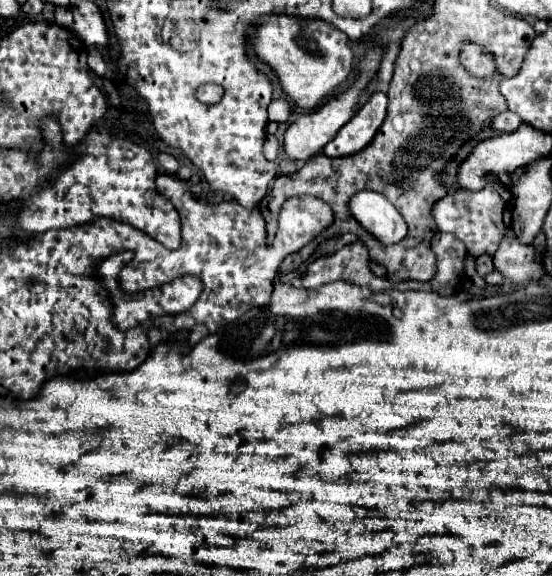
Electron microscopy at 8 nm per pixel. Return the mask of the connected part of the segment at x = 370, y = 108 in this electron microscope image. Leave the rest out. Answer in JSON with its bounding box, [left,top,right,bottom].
[323,91,387,157]

